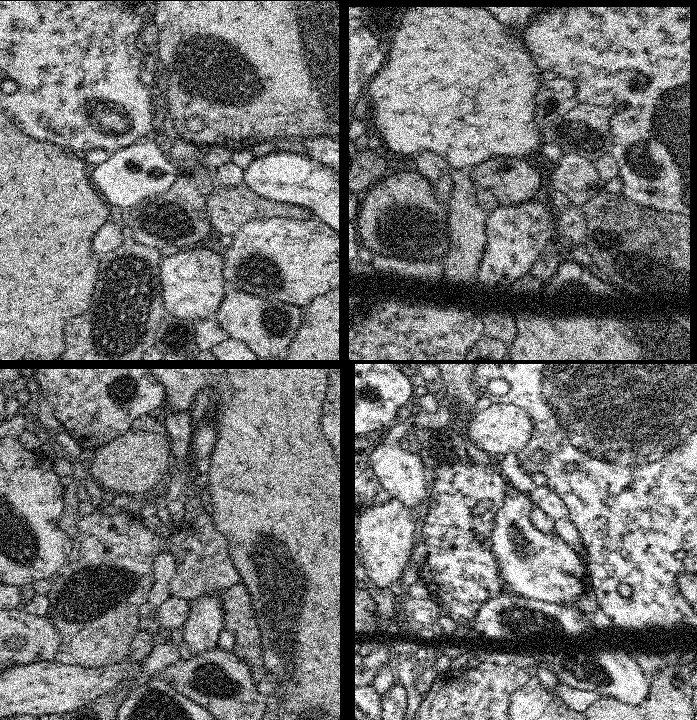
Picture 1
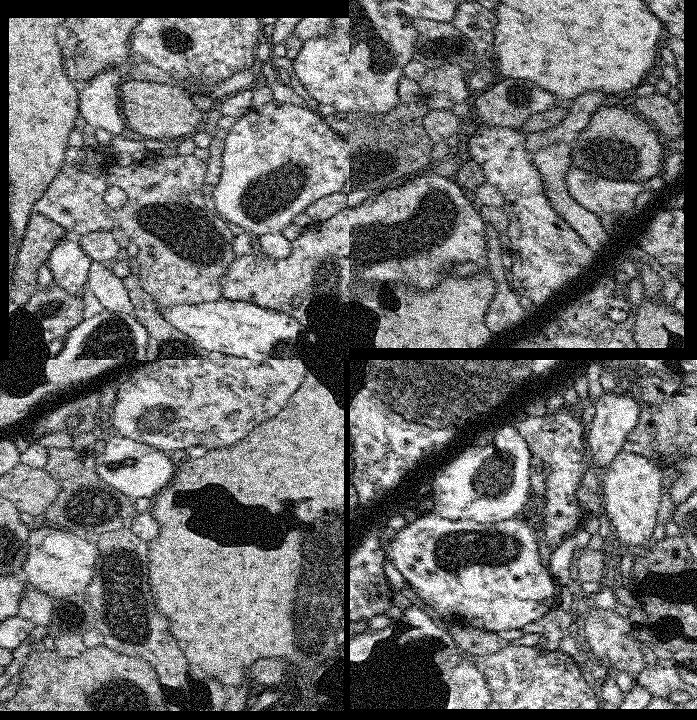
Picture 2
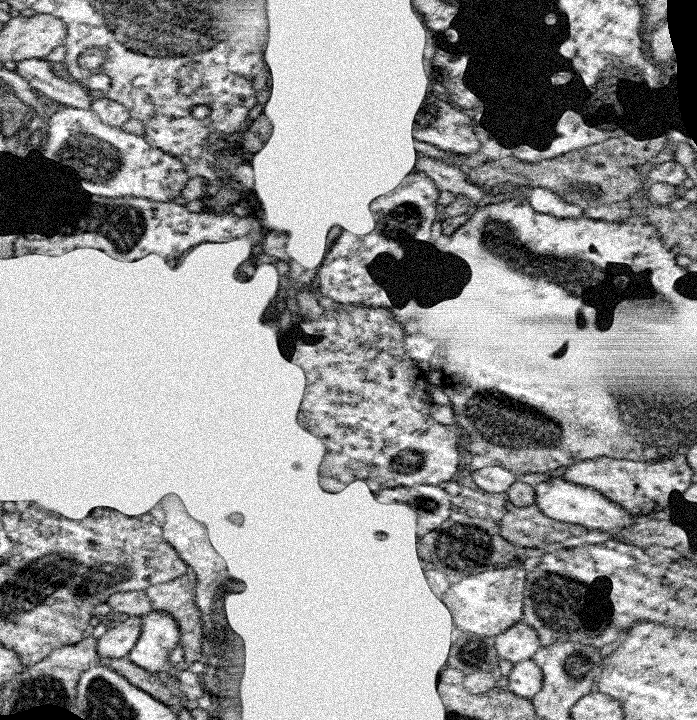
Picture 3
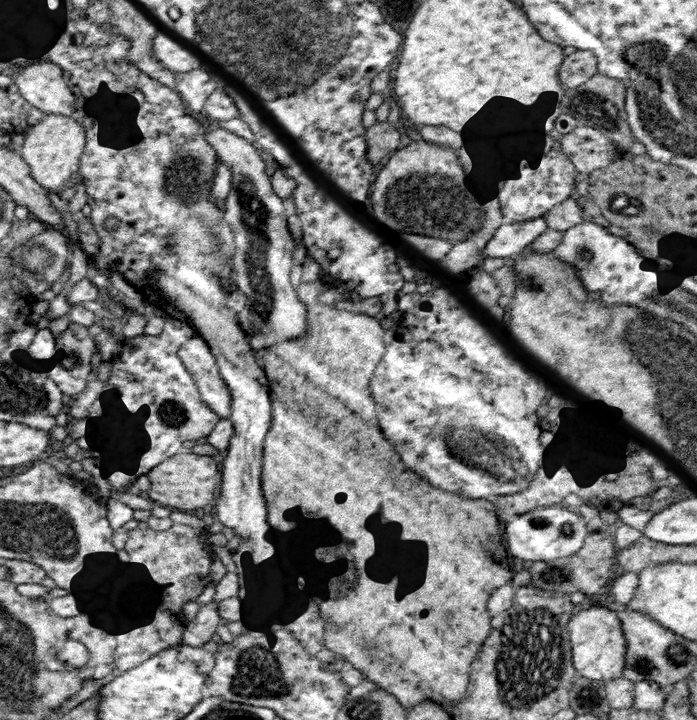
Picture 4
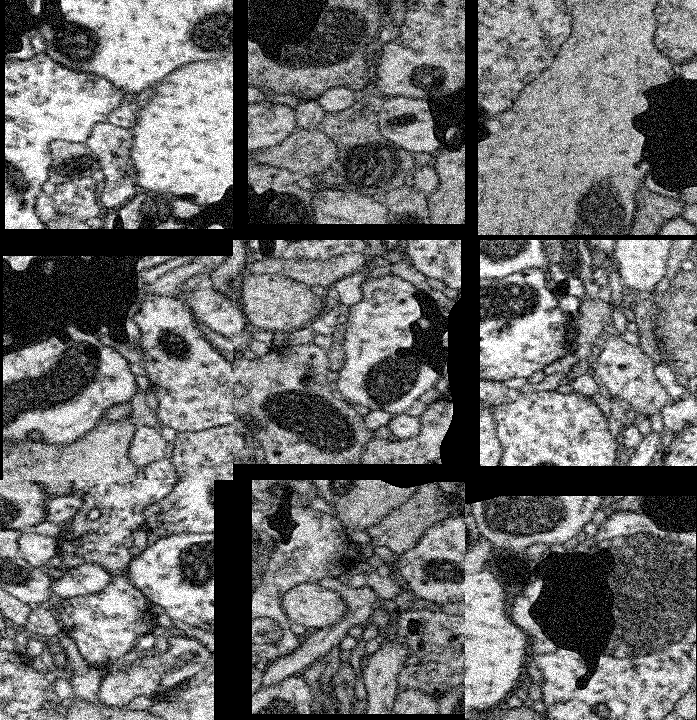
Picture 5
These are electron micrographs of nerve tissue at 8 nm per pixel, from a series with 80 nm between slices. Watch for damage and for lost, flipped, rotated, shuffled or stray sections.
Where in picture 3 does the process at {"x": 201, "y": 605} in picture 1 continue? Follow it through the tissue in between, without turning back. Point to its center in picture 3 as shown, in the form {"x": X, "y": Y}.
{"x": 159, "y": 637}

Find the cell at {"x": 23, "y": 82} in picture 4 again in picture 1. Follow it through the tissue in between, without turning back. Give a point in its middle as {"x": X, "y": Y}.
{"x": 402, "y": 474}

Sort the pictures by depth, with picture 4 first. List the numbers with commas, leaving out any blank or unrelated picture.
4, 1, 2, 5, 3

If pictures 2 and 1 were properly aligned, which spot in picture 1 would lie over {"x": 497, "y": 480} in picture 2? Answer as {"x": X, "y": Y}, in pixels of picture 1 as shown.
{"x": 518, "y": 552}

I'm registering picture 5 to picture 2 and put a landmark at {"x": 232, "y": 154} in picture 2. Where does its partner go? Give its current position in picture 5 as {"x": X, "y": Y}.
{"x": 350, "y": 338}

